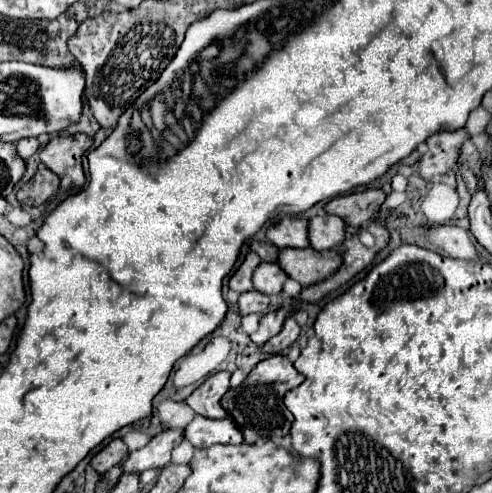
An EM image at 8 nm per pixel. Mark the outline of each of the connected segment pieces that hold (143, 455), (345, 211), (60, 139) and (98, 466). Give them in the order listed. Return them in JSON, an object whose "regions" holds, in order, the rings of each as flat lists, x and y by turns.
{"regions":[[[164,430,158,436,154,436,144,448,134,450,128,454,128,458,120,464,122,472,136,472,142,474,144,470,160,470,166,464,170,464,170,452,174,446,178,446,184,440,182,430]],[[370,188,364,192,354,192,354,194,344,194,338,198,332,198,326,204,328,214,340,216,346,224,360,228,368,220,374,218,374,214,380,210,386,194,382,190]],[[86,134,72,136,52,136,50,142,40,150,40,160,54,174,70,176,76,188,82,188,86,182,82,170,82,154,92,146,92,138]],[[112,440,108,446,104,446,94,458,92,458,92,468,98,474,106,474,110,468,118,466,128,454,128,448,122,440]]]}

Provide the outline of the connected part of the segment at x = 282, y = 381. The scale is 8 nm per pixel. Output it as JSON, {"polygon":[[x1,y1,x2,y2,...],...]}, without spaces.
{"polygon":[[272,354,270,358,258,362,248,378,238,386,230,388,222,398,222,408,232,416,236,426,240,426,246,444,256,444,260,438,280,440,288,434,292,424,292,414,284,406,284,394,304,382,304,376,294,368,294,364,284,354]]}

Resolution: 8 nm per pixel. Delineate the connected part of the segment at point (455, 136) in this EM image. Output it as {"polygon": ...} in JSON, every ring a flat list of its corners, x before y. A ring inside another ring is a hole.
{"polygon":[[460,128,456,132,436,132,432,134,426,144,428,152,420,158,420,176,424,180,432,180,436,176,442,176,456,168,460,158,462,144,470,138,466,128]]}

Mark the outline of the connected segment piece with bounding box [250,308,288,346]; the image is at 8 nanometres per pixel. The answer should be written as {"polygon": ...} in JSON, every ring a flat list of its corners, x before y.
{"polygon":[[286,308,270,310,268,314,264,314,264,316,260,318,260,328,258,328,254,334,250,334,252,342,256,342,258,346,262,346,262,344,268,342,272,336,276,336,276,334,282,330,282,326,284,326,286,314,288,314]]}

